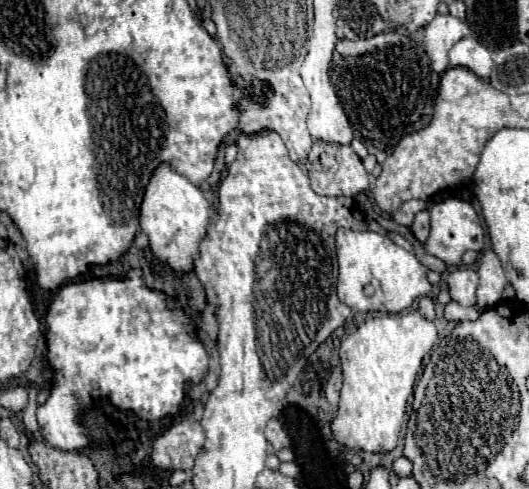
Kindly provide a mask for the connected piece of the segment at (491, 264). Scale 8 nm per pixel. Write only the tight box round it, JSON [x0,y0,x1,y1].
[477,250,507,310]

